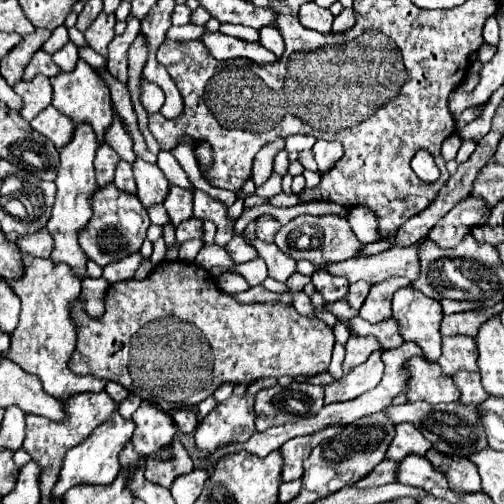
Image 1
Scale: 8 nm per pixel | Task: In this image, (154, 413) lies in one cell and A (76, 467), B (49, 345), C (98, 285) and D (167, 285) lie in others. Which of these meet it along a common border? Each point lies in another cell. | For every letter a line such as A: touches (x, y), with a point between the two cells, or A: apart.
A: touches (134, 428)
B: apart
C: apart
D: touches (156, 407)

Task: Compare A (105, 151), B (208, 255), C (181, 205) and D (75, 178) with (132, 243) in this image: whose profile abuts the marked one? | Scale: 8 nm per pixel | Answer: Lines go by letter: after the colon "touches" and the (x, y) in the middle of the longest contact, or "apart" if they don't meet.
A: touches (105, 185)
B: apart
C: apart
D: touches (86, 224)

